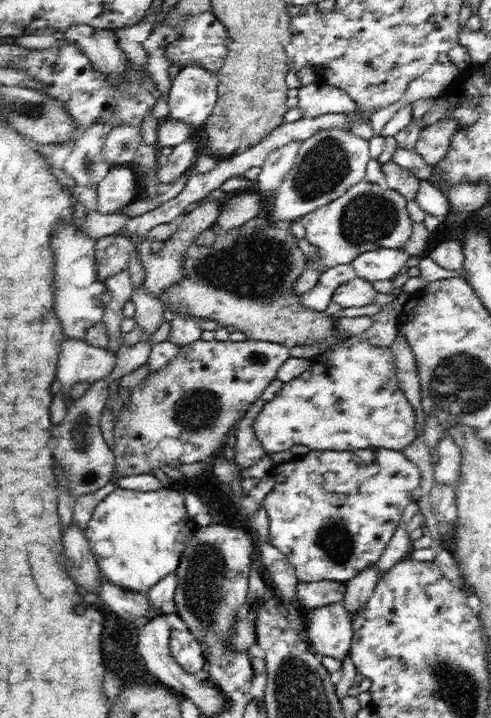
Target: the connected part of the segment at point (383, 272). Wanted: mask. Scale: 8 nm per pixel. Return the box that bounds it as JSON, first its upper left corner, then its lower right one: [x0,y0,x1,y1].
[350,249,412,283]

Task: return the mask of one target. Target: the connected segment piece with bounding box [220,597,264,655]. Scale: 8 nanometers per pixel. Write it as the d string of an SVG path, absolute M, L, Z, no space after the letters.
M257 600L250 602L243 611L243 606L238 610L238 614L232 618L232 626L226 636L222 636L222 647L238 653L238 655L247 655L254 644L258 644L257 622L259 610L264 602Z

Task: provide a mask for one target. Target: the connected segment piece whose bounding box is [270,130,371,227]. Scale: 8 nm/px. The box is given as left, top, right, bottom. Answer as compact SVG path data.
M323 130L311 136L304 141L294 166L275 190L274 202L270 208L271 219L284 227L317 208L338 200L364 180L370 159L369 141L356 137L351 132Z

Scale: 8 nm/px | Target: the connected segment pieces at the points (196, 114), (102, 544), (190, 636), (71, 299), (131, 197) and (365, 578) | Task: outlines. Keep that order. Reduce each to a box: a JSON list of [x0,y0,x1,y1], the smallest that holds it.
[[166,68,219,132],[84,486,199,593],[169,629,207,675],[50,214,110,340],[97,164,142,214],[342,566,378,622]]

